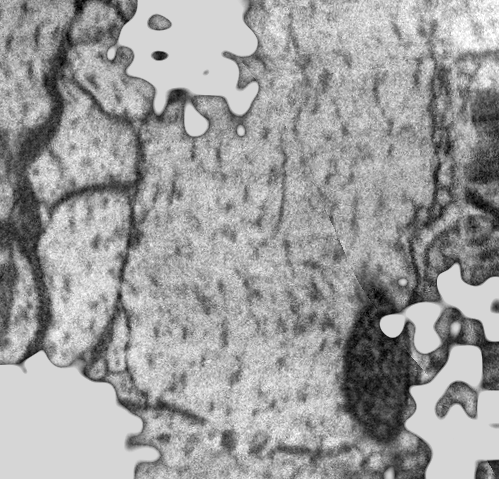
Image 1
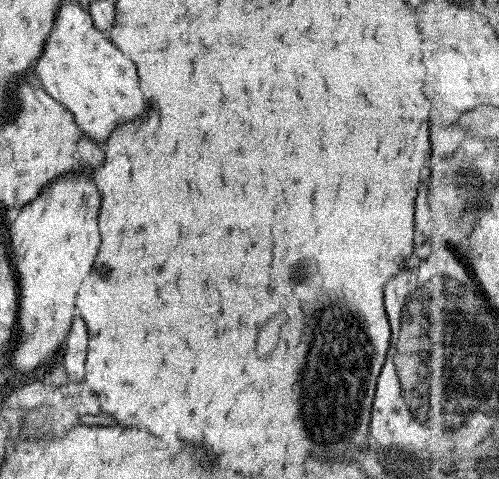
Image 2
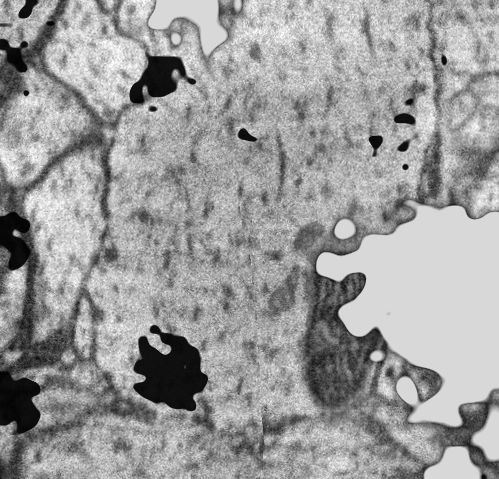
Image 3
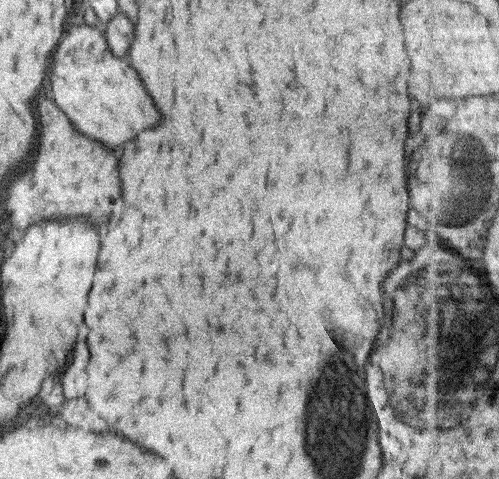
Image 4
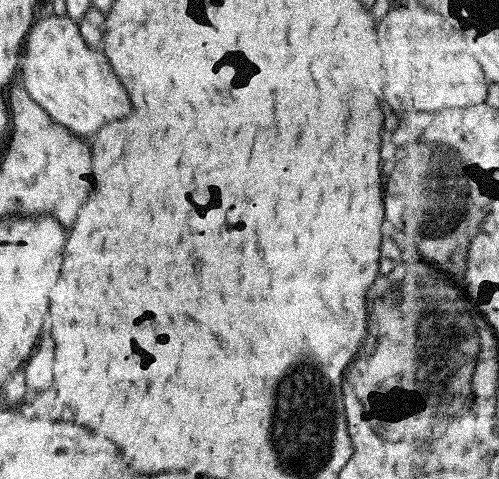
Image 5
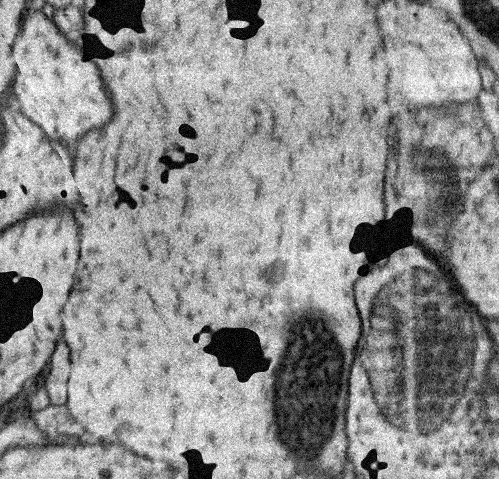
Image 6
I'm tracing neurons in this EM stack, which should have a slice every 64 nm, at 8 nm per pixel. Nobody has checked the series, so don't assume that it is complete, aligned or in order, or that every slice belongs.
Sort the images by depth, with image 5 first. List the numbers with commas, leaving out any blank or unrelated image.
5, 4, 1, 6, 2, 3

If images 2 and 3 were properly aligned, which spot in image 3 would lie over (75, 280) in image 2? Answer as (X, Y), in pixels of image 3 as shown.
(81, 262)

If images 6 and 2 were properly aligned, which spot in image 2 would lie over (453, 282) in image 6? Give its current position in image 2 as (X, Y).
(482, 287)

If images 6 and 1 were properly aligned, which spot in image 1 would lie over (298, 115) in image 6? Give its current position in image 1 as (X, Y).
(347, 70)

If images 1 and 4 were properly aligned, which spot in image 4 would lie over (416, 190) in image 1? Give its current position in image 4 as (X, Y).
(388, 229)

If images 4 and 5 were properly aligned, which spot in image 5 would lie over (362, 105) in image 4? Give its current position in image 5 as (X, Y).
(341, 117)

